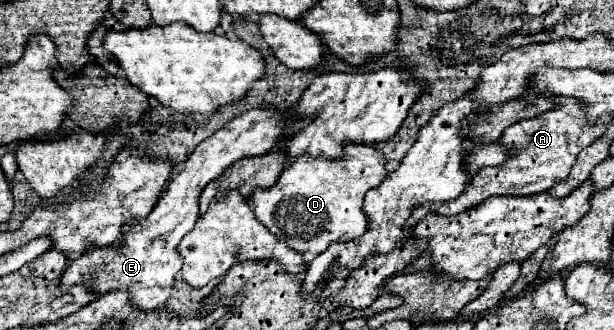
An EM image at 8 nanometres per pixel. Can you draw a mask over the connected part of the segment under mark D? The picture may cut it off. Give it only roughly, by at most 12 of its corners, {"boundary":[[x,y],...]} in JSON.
{"boundary":[[381,150],[297,158],[253,212],[281,242],[317,256],[365,234]]}

